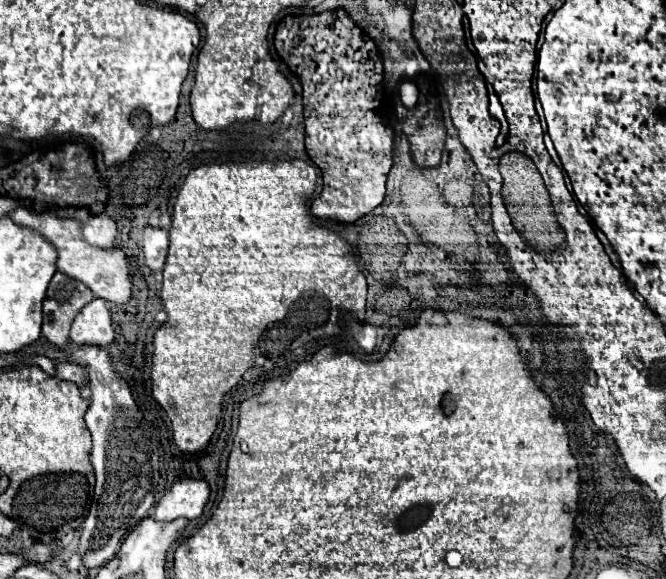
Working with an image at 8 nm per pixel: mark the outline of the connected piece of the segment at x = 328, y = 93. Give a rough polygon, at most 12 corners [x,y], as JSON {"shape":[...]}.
{"shape":[[345,11],[285,17],[275,49],[303,85],[311,213],[383,203],[393,129],[383,63]]}

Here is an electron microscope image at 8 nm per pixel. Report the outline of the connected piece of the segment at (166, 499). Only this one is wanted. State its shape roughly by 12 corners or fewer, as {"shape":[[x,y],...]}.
{"shape":[[199,479],[175,483],[155,505],[161,523],[197,519],[209,499]]}

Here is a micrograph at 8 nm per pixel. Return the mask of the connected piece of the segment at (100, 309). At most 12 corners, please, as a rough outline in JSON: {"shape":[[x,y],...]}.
{"shape":[[103,299],[77,313],[71,341],[105,347],[113,341],[111,315]]}

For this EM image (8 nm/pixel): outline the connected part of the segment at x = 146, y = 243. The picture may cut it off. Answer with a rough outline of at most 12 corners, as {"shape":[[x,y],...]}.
{"shape":[[145,227],[143,255],[153,273],[163,269],[167,231]]}

